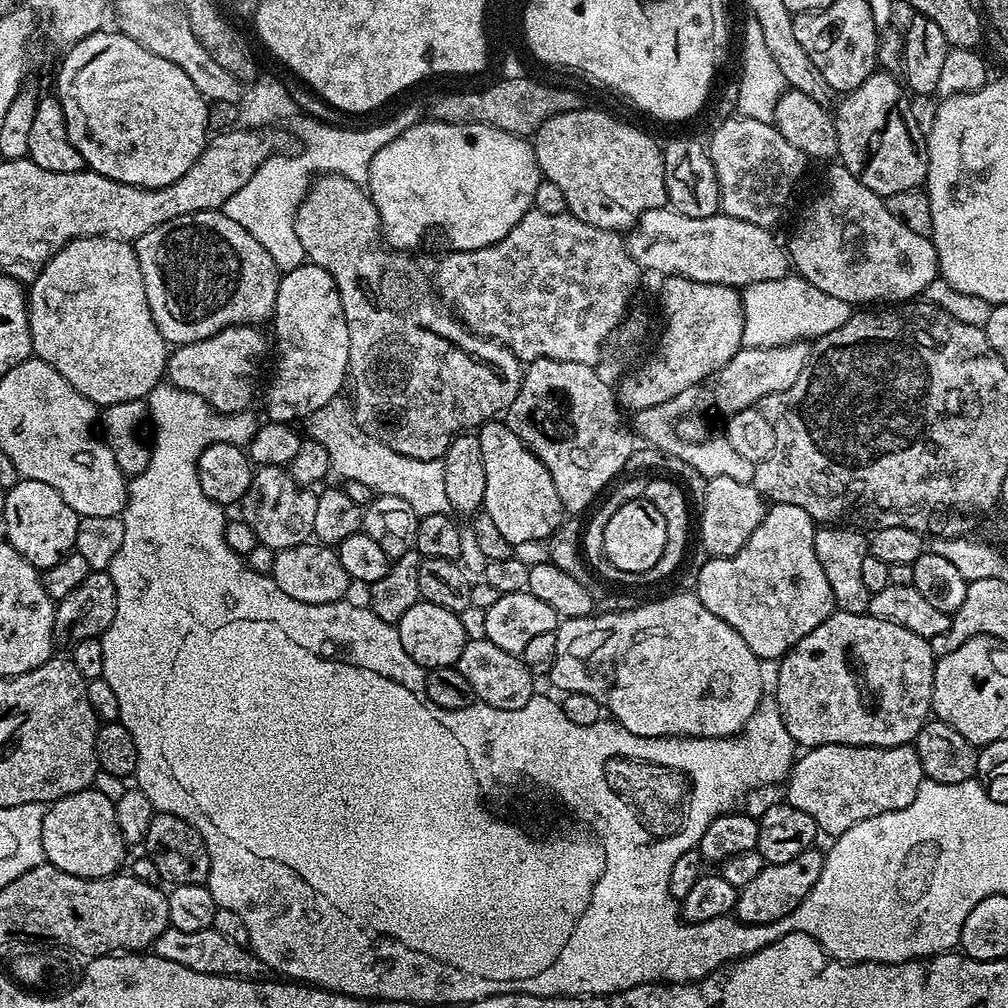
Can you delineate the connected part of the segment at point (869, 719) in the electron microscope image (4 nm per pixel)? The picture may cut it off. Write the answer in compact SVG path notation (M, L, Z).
M836 610L833 611L830 618L826 618L826 622L822 622L822 626L814 626L814 630L810 630L810 634L806 634L806 638L797 642L779 661L778 667L780 669L776 672L774 699L790 738L805 749L826 746L827 744L845 744L855 748L893 748L903 744L912 744L932 711L932 683L934 682L936 661L937 657L932 655L931 643L922 639L918 634L914 634L894 622L886 622L882 618L874 618L862 612Z

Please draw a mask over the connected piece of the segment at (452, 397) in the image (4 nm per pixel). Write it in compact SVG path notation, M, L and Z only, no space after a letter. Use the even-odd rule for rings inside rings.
M320 174L313 179L311 188L304 195L304 201L298 206L296 215L296 229L298 230L298 242L302 242L302 250L305 257L311 263L322 266L334 278L338 286L338 298L342 298L342 314L346 314L346 330L350 330L350 358L348 359L348 376L350 388L356 391L356 413L354 419L357 426L366 430L378 442L386 442L390 450L398 450L398 454L406 454L406 458L418 458L419 460L438 460L444 455L444 451L450 446L450 442L461 435L465 430L479 429L481 424L488 420L495 420L501 414L507 413L510 402L520 389L520 377L522 375L522 362L504 344L496 340L489 340L486 336L477 336L471 328L464 327L459 319L442 303L433 281L416 265L416 256L407 252L393 250L382 243L380 219L378 210L374 206L372 197L361 185L350 182L345 176L333 176Z

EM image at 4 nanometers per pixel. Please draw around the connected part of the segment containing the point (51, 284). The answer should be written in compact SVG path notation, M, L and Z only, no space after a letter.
M87 236L71 240L69 244L62 246L62 250L58 250L49 258L44 269L37 274L35 280L31 281L26 295L28 297L28 325L35 359L54 366L54 370L58 370L58 374L62 374L62 378L66 378L66 382L70 382L70 386L74 386L74 390L78 390L78 394L82 394L92 404L107 406L118 402L144 400L156 389L156 385L165 379L170 345L162 338L150 314L150 306L146 302L146 286L142 282L142 270L138 266L135 247L129 241L115 240L105 236Z

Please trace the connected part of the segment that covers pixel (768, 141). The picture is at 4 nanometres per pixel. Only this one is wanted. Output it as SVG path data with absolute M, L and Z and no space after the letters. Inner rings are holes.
M732 114L712 132L712 141L707 141L708 157L714 166L720 191L720 212L754 226L775 229L796 183L804 176L810 165L809 157L786 142L775 123L755 120Z

